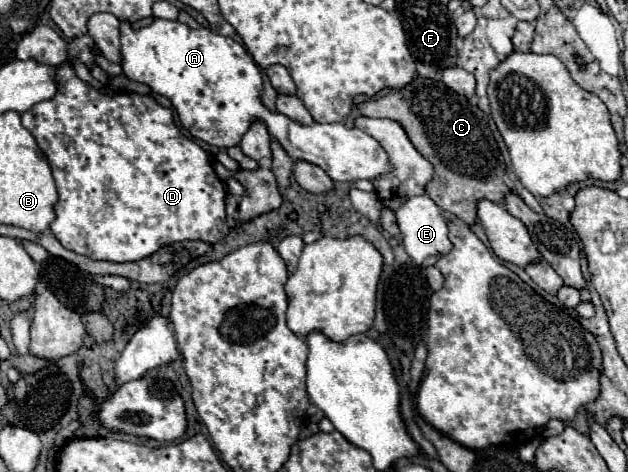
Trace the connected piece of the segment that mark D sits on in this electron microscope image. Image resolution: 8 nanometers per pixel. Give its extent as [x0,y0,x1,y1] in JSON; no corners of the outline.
[23,64,229,262]

